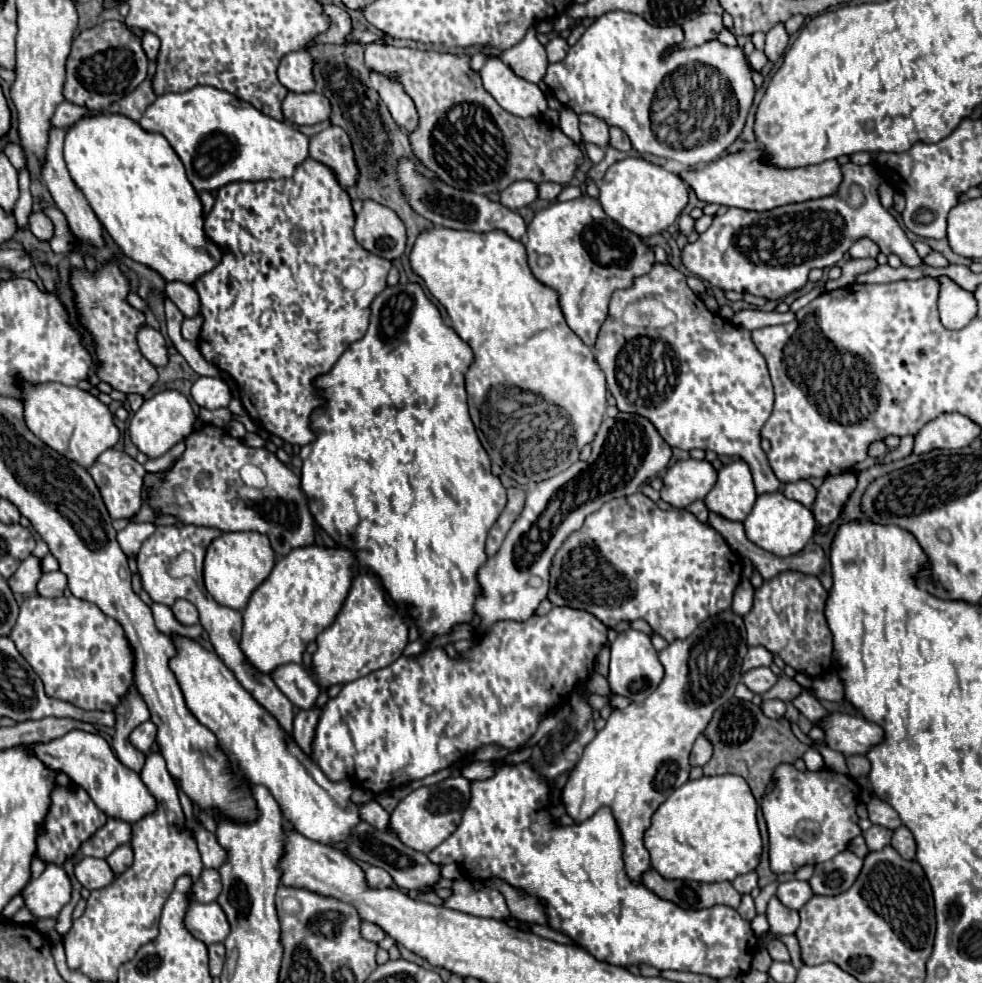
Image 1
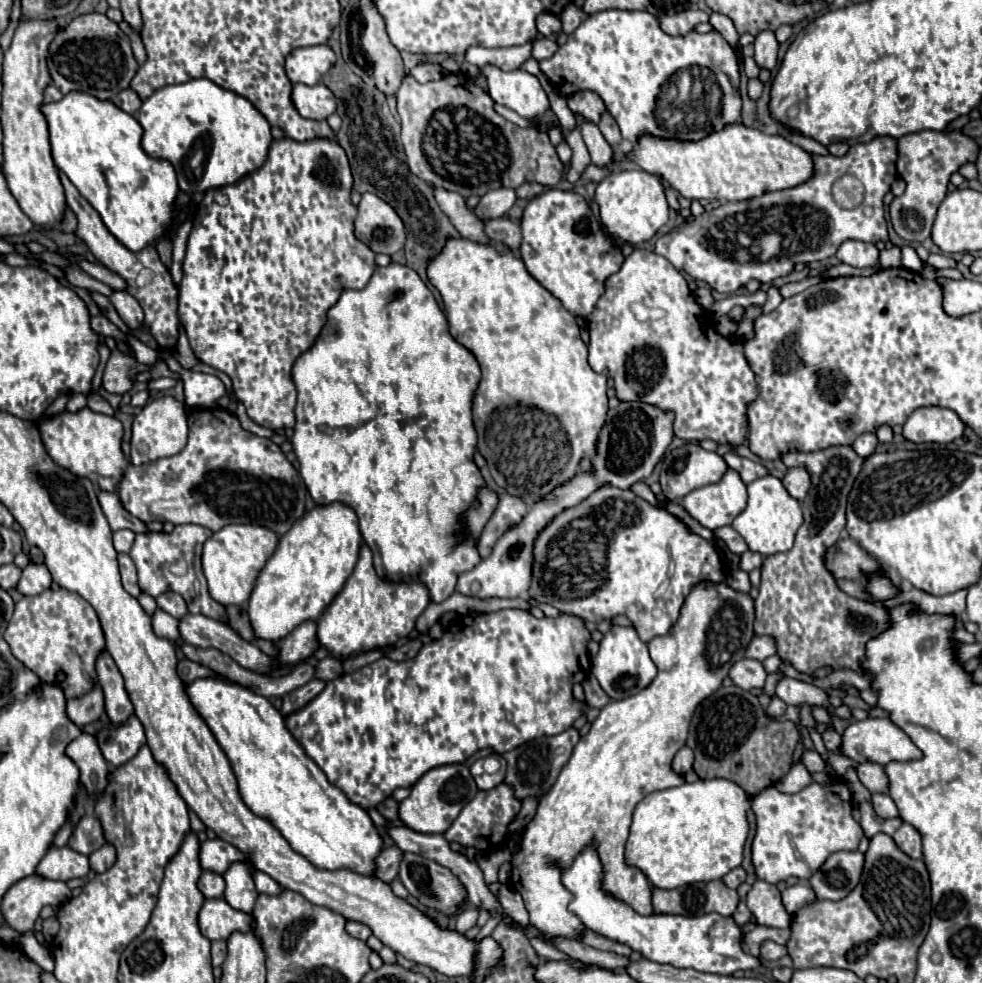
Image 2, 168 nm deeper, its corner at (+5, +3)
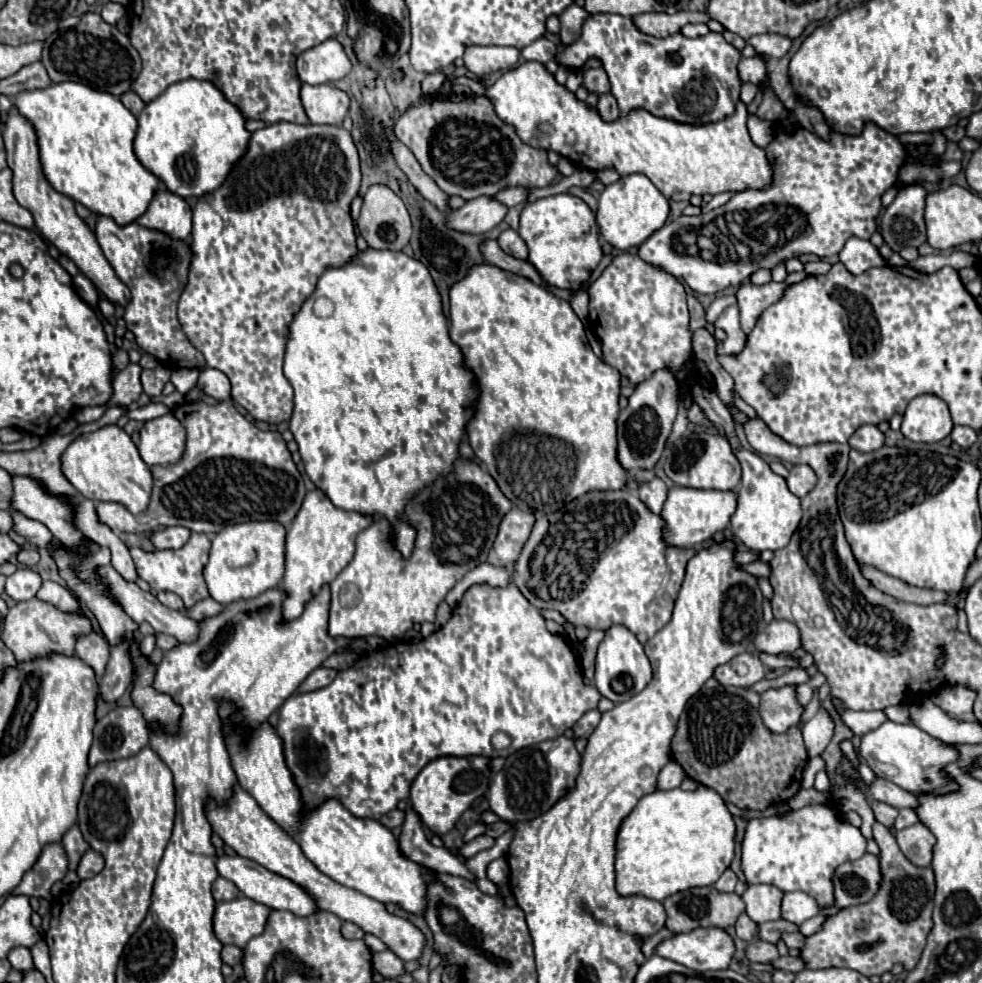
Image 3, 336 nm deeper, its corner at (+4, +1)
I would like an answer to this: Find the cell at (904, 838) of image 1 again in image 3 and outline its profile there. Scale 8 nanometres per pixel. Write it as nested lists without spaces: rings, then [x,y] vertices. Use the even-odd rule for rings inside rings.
[[[915,823],[913,827],[895,831],[897,843],[903,851],[903,855],[917,867],[927,867],[931,865],[931,849],[935,843],[933,833],[923,825],[923,823]]]

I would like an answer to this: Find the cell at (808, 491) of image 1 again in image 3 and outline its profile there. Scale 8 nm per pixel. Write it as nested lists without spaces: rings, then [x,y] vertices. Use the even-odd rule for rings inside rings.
[[[795,465],[791,471],[789,471],[789,477],[787,477],[787,485],[791,489],[791,493],[795,493],[797,497],[805,497],[817,483],[817,475],[813,473],[811,467],[805,467],[805,465]]]

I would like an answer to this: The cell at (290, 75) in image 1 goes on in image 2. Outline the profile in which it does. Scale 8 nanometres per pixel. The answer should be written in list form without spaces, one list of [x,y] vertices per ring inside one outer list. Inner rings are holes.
[[[328,45],[300,47],[286,57],[286,73],[292,83],[316,85],[322,75],[336,63],[336,55]]]

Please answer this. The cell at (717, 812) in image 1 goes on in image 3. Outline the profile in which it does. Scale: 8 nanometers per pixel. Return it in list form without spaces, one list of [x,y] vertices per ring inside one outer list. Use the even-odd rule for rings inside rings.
[[[699,785],[695,791],[683,789],[657,789],[651,795],[645,795],[631,815],[621,823],[621,831],[617,835],[617,857],[615,857],[615,873],[617,873],[617,891],[619,895],[645,895],[655,901],[663,901],[665,897],[685,891],[689,887],[705,887],[713,885],[725,869],[729,869],[735,857],[735,821],[727,809],[723,797],[711,787]]]

